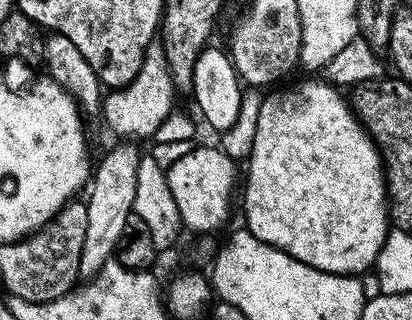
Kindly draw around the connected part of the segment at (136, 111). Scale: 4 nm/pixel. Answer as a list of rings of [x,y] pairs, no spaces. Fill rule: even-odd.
[[[156,41],[149,45],[141,61],[141,69],[130,85],[108,90],[104,94],[101,119],[107,122],[107,127],[113,134],[119,135],[115,137],[122,137],[127,141],[150,140],[158,126],[173,112],[176,106],[175,98],[177,92],[171,81],[163,45],[162,42]]]

